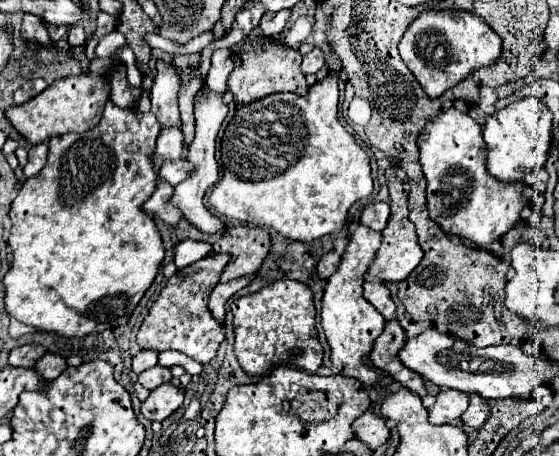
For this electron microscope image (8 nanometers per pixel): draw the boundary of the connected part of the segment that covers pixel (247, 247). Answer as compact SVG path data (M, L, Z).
M247 225L227 227L225 233L221 235L221 239L213 245L213 251L215 251L215 253L229 253L229 255L231 255L231 261L227 263L227 267L225 267L223 273L221 273L221 279L219 279L221 283L231 281L231 279L239 279L239 277L249 277L249 275L253 275L253 273L259 269L259 265L261 265L261 261L265 259L265 255L269 253L269 247L271 247L271 243L269 243L269 233L267 233L265 229L251 229L251 227L243 229L243 227L247 227Z

